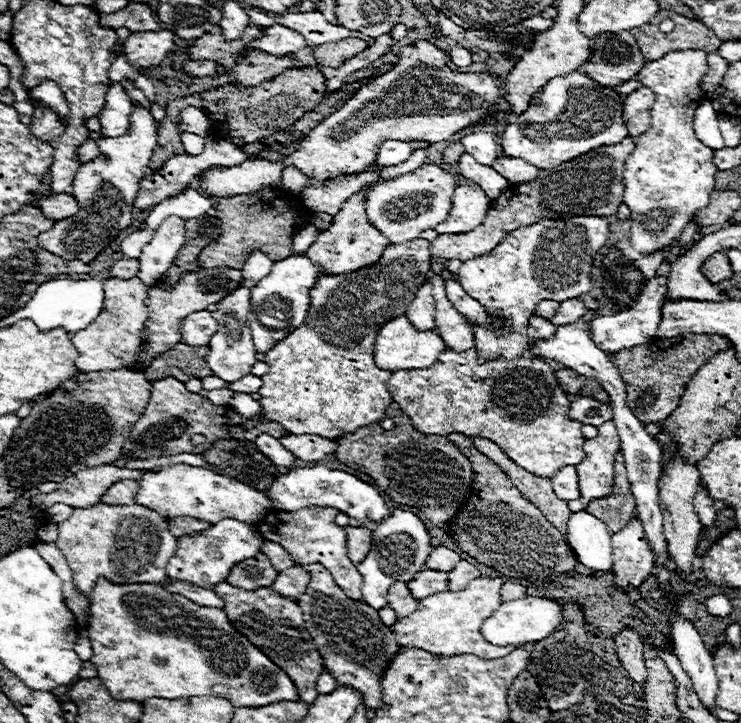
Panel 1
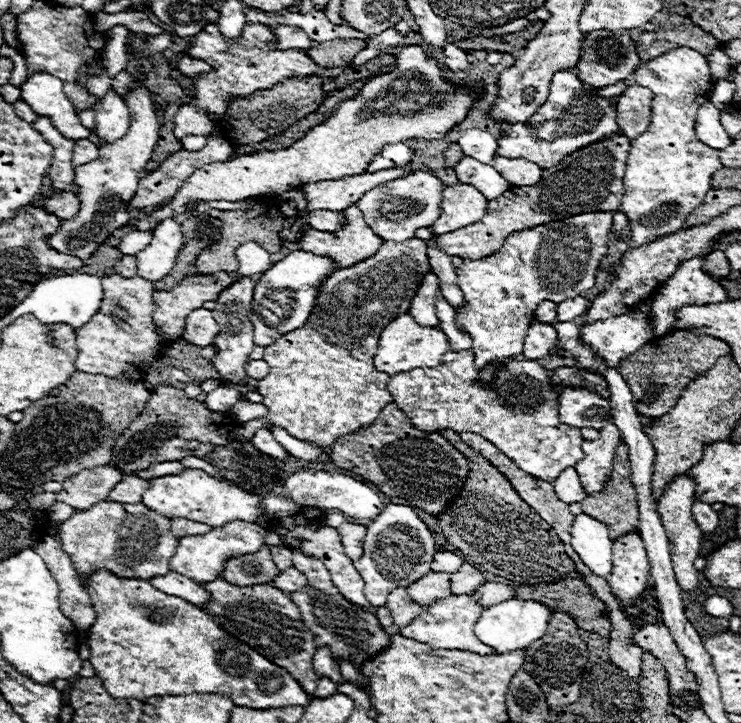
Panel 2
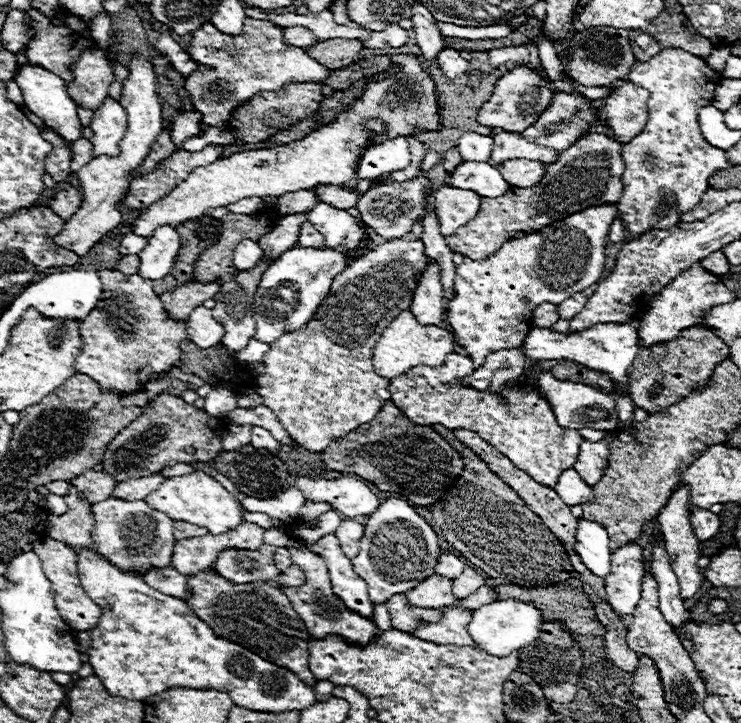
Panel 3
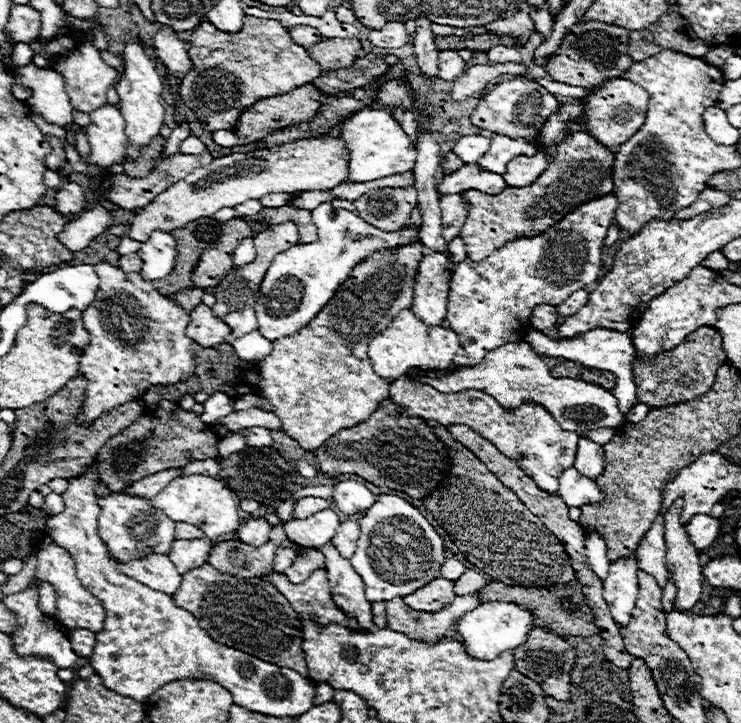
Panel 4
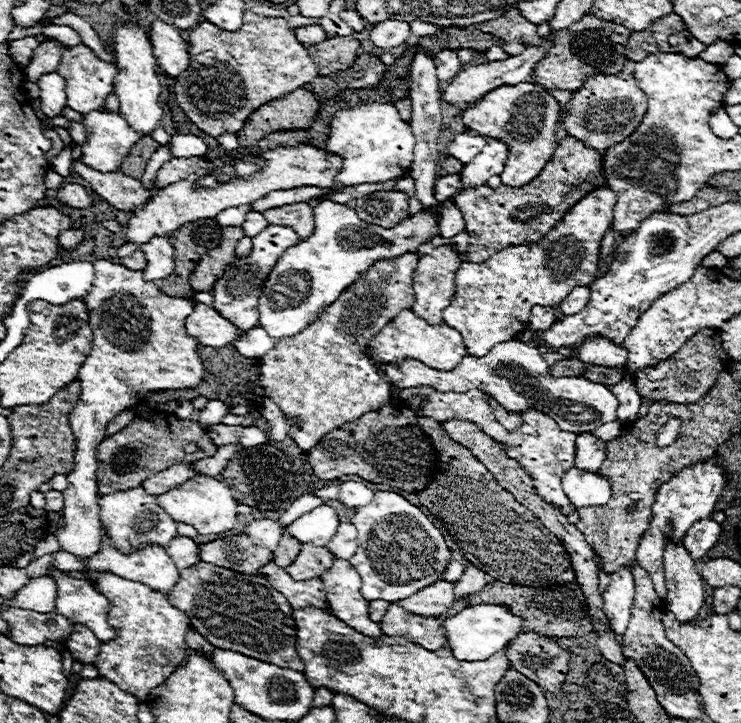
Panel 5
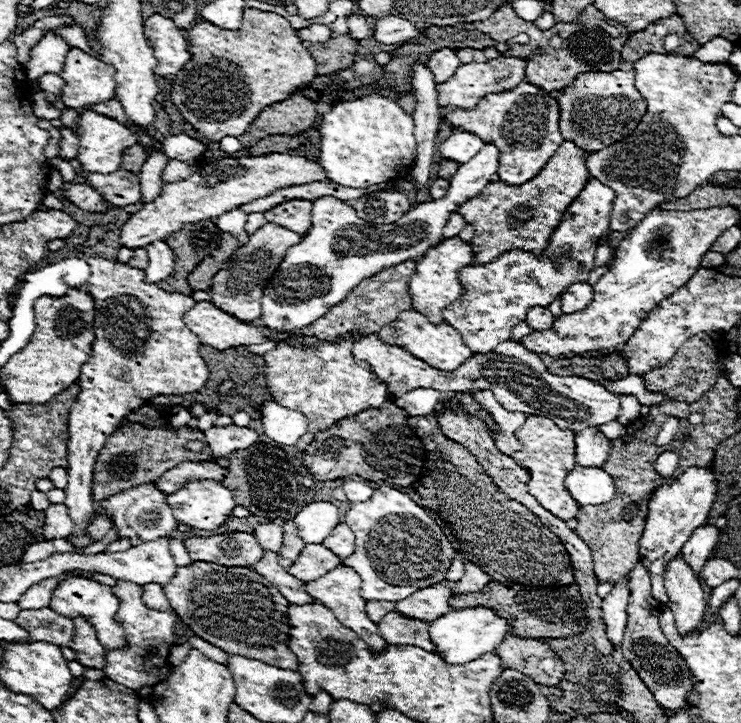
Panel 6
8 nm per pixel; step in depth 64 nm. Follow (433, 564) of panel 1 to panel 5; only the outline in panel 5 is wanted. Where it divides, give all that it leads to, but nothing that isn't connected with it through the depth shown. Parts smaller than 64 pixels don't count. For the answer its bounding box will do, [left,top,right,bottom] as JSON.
[442,560,464,582]

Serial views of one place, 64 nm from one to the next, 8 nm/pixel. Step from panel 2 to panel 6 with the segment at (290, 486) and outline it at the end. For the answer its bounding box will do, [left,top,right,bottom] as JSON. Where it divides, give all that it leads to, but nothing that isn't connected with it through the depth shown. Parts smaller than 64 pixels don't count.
[342,478,376,504]

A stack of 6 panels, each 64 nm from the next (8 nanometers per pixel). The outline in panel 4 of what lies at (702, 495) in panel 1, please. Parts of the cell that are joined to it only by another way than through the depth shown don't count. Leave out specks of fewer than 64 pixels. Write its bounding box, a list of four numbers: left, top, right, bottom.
[686,514,720,550]

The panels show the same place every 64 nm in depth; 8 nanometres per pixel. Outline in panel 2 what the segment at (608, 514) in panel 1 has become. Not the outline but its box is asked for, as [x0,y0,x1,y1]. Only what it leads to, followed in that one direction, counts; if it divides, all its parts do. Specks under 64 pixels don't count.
[582,442,638,538]

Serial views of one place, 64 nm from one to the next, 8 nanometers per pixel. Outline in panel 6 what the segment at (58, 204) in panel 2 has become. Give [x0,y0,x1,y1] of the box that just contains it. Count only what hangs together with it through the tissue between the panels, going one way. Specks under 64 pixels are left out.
[64,184,106,212]

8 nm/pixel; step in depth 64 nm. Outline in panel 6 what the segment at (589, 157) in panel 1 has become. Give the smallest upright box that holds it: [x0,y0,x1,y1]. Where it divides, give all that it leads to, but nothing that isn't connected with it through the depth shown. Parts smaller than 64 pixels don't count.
[458,140,592,264]

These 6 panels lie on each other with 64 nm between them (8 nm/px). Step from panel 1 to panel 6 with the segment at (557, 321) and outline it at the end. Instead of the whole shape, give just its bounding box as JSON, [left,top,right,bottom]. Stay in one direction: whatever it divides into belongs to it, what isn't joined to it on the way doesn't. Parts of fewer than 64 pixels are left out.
[562,284,592,314]

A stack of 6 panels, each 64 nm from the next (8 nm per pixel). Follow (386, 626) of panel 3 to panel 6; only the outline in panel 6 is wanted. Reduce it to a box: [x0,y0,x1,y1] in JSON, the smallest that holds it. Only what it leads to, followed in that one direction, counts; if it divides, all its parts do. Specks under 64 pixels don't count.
[366,602,394,622]

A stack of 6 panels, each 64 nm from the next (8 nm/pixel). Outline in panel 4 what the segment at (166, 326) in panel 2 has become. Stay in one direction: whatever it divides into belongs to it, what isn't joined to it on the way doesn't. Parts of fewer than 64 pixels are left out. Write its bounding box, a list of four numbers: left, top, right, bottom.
[168,286,206,312]

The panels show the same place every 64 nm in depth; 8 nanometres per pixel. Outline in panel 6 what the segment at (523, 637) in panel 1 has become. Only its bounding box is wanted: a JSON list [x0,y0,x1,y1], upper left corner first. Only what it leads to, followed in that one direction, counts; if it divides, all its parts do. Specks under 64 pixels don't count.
[430,606,510,664]

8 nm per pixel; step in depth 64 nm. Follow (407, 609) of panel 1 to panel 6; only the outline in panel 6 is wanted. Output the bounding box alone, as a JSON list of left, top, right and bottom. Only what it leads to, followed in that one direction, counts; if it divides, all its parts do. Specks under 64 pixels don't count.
[380,610,436,652]

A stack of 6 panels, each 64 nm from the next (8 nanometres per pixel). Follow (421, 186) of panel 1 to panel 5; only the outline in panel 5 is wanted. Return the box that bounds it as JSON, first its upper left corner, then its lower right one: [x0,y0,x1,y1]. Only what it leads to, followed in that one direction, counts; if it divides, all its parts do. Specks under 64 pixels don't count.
[348,190,410,228]

